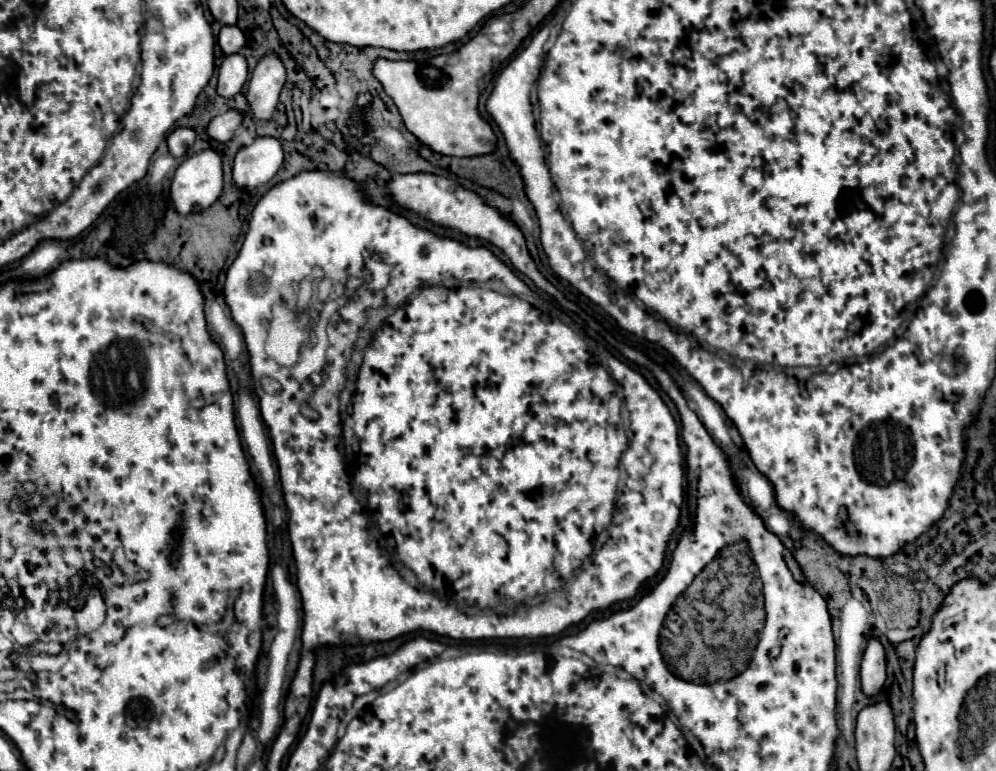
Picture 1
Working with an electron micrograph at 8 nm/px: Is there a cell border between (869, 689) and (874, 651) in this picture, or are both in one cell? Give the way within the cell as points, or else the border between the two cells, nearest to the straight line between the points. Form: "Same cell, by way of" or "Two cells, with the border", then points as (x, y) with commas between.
Same cell, by way of (870, 670)

